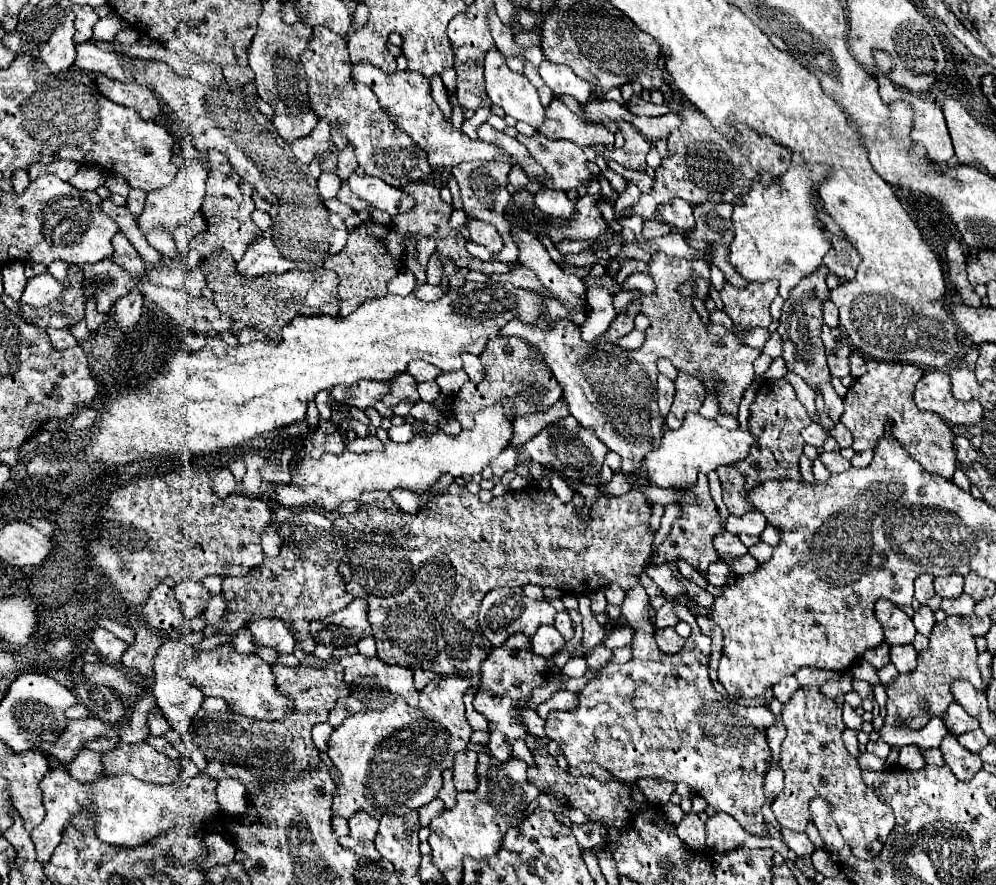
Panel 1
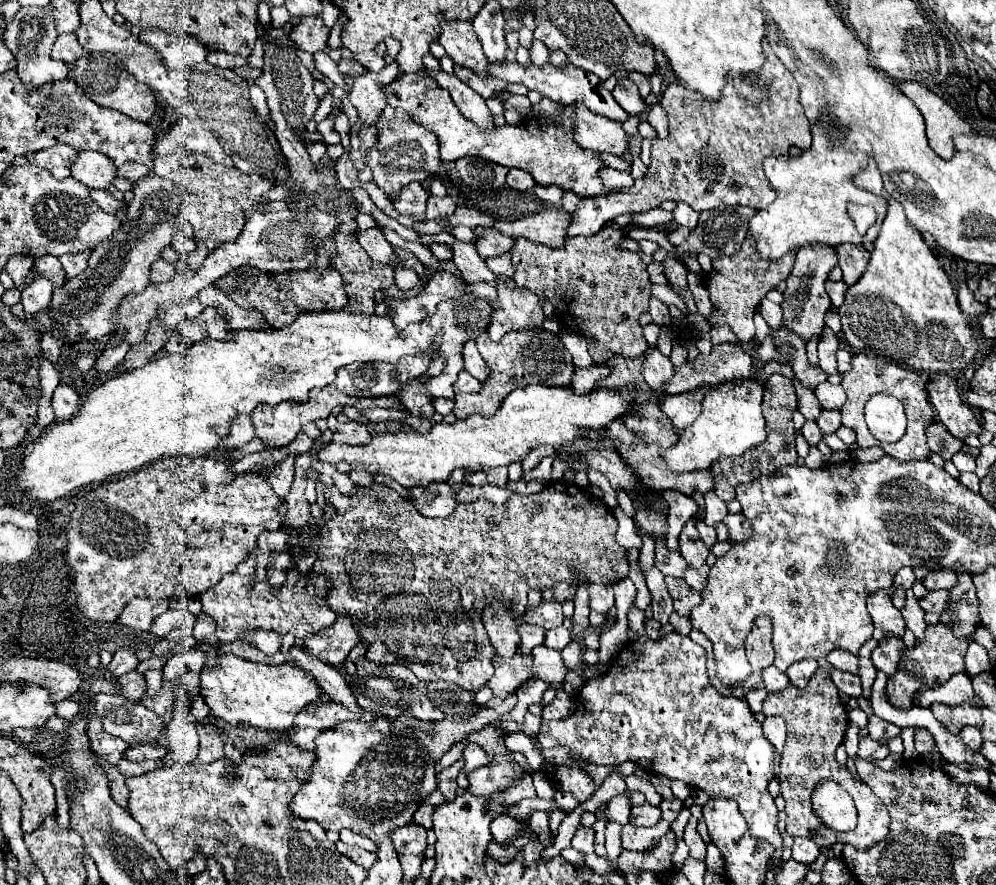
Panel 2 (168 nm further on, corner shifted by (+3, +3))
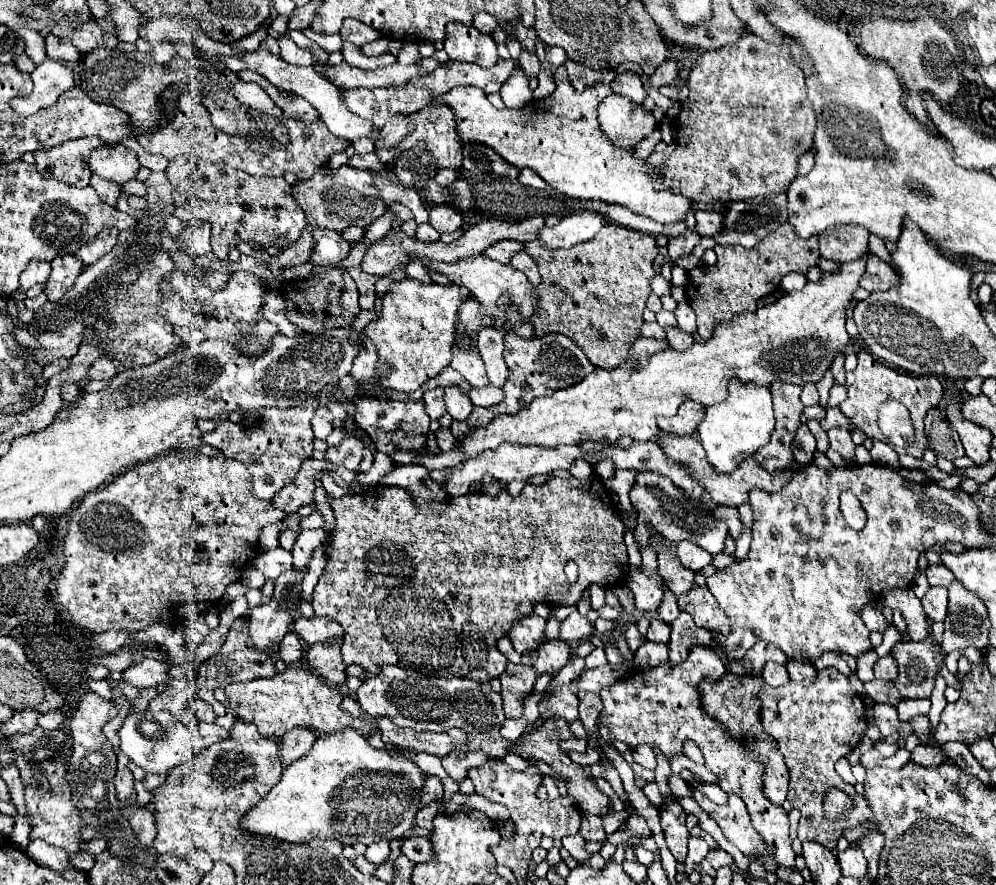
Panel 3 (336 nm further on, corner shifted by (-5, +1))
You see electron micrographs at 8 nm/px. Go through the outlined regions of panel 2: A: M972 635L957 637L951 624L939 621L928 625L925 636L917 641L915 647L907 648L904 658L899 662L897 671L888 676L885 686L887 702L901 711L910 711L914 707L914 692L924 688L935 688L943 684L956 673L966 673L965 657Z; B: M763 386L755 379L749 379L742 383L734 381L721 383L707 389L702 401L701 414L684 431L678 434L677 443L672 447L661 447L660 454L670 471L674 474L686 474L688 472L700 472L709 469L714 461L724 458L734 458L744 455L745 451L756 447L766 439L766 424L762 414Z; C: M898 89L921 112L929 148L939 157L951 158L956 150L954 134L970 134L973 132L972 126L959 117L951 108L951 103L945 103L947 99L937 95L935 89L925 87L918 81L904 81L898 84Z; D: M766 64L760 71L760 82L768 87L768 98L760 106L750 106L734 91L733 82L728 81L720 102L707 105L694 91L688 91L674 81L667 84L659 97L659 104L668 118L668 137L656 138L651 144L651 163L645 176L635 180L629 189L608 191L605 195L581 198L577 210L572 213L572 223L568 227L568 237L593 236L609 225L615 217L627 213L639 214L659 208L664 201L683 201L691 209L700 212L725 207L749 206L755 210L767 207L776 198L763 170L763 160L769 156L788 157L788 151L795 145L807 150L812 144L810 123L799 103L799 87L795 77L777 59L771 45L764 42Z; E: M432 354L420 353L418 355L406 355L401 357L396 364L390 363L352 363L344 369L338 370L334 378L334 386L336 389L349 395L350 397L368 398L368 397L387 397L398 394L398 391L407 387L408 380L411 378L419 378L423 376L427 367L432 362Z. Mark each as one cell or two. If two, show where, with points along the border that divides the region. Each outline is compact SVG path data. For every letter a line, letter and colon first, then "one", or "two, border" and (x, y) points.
A: one
B: one
C: one
D: one
E: one

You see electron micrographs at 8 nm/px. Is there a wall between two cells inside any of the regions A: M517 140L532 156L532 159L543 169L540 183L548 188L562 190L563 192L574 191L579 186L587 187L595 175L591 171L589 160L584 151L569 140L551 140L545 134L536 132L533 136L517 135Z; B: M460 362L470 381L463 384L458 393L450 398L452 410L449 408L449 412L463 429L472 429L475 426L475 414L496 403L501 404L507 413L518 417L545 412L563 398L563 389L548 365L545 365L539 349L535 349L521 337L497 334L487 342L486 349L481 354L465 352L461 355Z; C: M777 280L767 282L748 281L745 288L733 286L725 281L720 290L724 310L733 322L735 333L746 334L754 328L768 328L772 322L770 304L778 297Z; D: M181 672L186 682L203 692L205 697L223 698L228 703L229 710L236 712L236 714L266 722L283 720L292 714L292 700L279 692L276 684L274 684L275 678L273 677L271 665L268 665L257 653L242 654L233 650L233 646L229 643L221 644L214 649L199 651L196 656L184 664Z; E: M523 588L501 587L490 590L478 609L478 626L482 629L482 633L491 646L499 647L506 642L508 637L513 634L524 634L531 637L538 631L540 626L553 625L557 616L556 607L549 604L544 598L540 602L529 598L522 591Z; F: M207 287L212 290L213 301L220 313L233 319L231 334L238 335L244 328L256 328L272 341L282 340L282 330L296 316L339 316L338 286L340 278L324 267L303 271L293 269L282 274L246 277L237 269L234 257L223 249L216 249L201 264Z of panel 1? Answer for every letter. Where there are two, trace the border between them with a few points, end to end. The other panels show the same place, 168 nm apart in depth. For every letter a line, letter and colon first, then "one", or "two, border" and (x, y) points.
A: one
B: two, border (479, 355), (478, 359), (484, 368), (484, 375), (477, 383), (470, 381)
C: one
D: one
E: one
F: one

